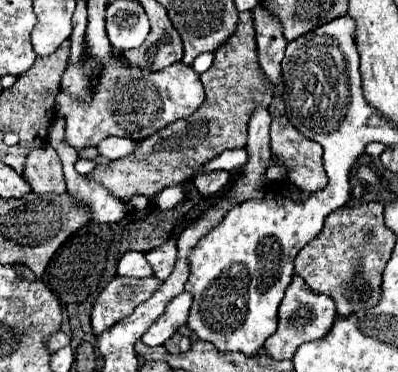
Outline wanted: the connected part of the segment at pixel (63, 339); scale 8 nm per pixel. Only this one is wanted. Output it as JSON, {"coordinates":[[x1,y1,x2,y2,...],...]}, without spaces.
{"coordinates":[[63,331,53,333,53,335,49,337,49,351,55,353,55,351,59,351,61,347,65,347,65,345,69,345,69,343,71,343,71,335,69,335,69,333,63,333]]}

